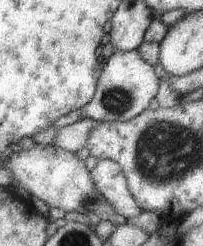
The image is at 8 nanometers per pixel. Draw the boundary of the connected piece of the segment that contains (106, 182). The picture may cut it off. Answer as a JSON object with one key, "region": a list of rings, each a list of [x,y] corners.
{"region":[[[110,158],[98,160],[89,172],[96,191],[99,191],[122,217],[128,219],[142,211],[136,198],[130,193],[123,169],[117,161]]]}

